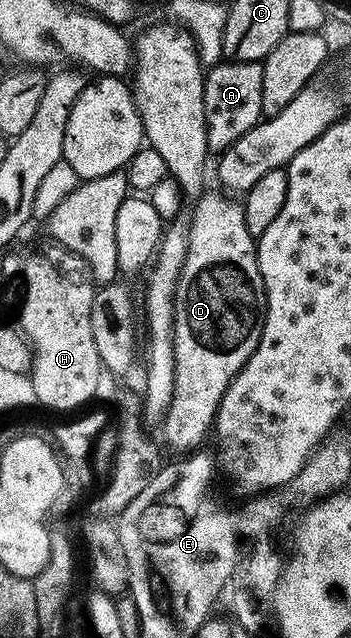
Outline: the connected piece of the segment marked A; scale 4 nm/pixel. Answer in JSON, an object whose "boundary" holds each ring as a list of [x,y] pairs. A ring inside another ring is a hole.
{"boundary":[[[220,61],[205,75],[204,110],[210,153],[220,154],[230,148],[247,130],[262,119],[263,68],[260,61]]]}

